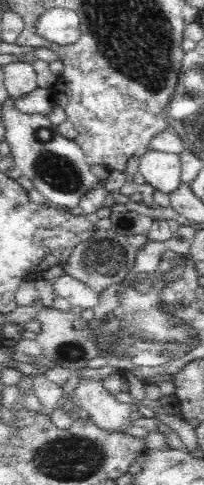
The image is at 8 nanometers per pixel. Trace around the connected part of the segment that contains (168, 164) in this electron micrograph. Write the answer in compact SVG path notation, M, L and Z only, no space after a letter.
M150 149L139 161L139 174L153 188L168 195L179 187L181 180L180 155Z

